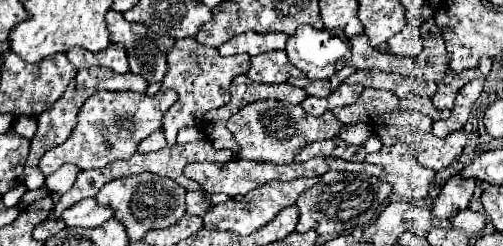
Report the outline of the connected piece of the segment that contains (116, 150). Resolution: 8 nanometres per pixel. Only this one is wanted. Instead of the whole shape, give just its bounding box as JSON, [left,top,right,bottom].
[40,91,178,175]

